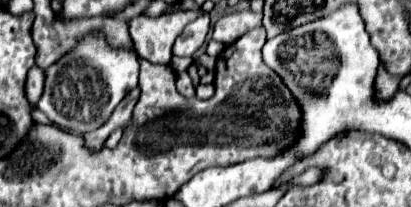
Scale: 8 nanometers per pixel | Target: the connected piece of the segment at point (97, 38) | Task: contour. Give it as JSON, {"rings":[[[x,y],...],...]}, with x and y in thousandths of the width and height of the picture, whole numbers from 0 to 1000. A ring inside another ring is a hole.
{"rings":[[[217,155],[178,242],[158,251],[148,290],[109,338],[109,435],[85,502],[134,609],[207,647],[251,609],[280,512],[304,473],[304,454],[333,415],[338,377],[338,280],[328,232],[275,232],[265,222],[251,155]],[[168,415],[168,464],[148,454]]]}

